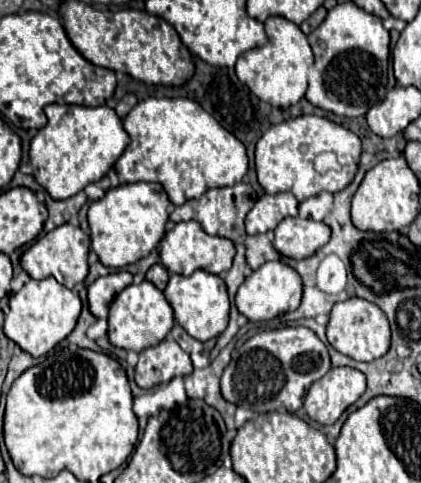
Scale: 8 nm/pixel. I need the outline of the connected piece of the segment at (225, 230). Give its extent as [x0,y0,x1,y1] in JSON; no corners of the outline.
[170,183,256,241]

